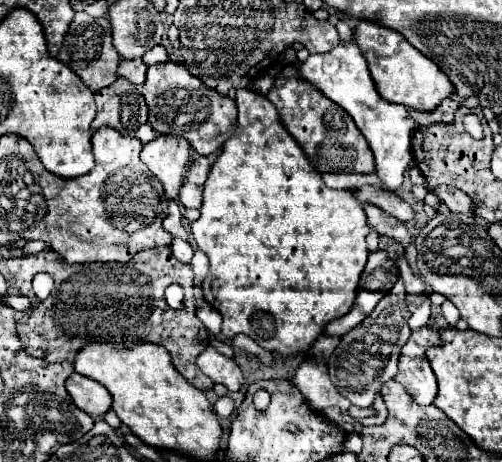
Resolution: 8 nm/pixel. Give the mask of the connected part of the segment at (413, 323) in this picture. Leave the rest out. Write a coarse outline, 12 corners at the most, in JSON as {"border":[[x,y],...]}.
{"border":[[430,300],[422,306],[408,306],[408,326],[416,330],[430,318]]}

